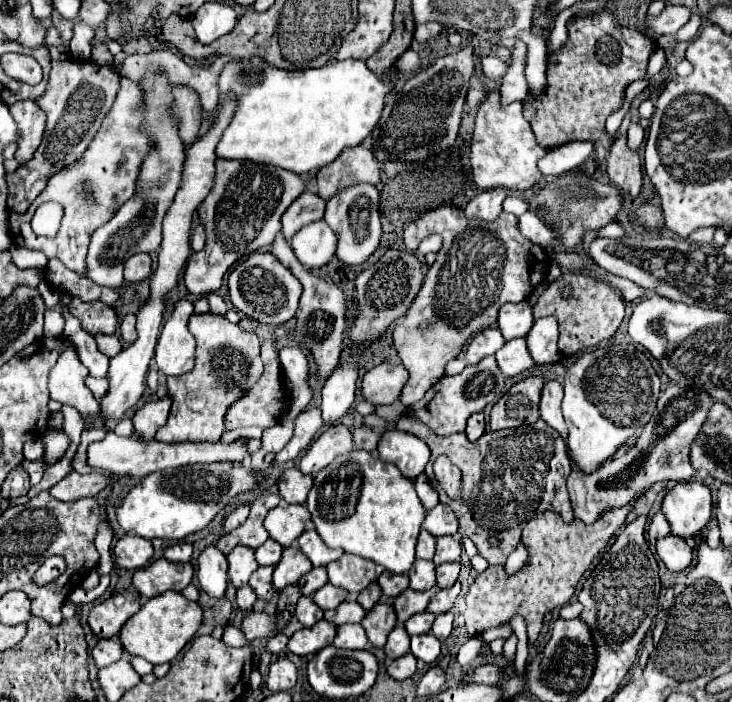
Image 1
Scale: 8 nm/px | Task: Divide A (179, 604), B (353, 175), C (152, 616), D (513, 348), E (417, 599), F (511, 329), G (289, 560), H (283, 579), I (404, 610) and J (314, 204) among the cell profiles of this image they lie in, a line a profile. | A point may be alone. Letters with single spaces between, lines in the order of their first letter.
A C
B
D
E I
F
G H
J

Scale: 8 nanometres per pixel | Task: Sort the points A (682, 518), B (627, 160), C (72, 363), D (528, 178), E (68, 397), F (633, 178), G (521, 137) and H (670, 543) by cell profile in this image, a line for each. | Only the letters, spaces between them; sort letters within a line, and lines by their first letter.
A
B F
C E
D G
H

